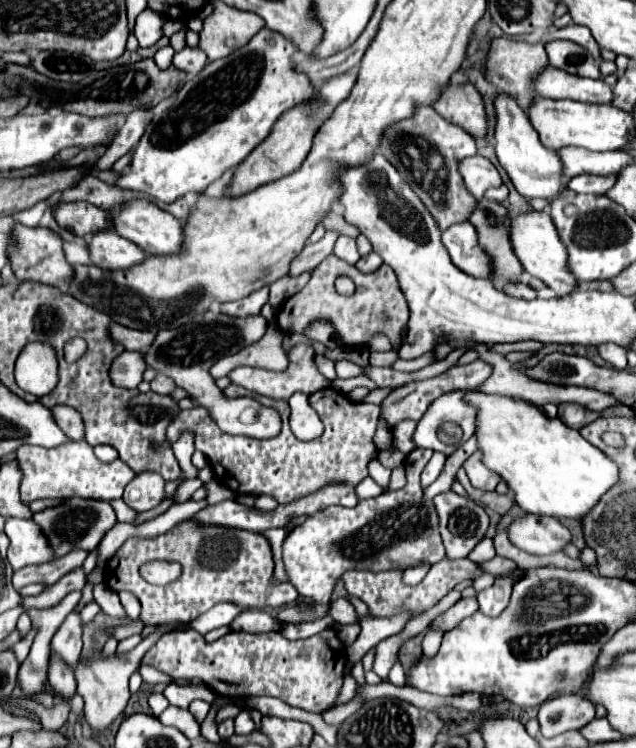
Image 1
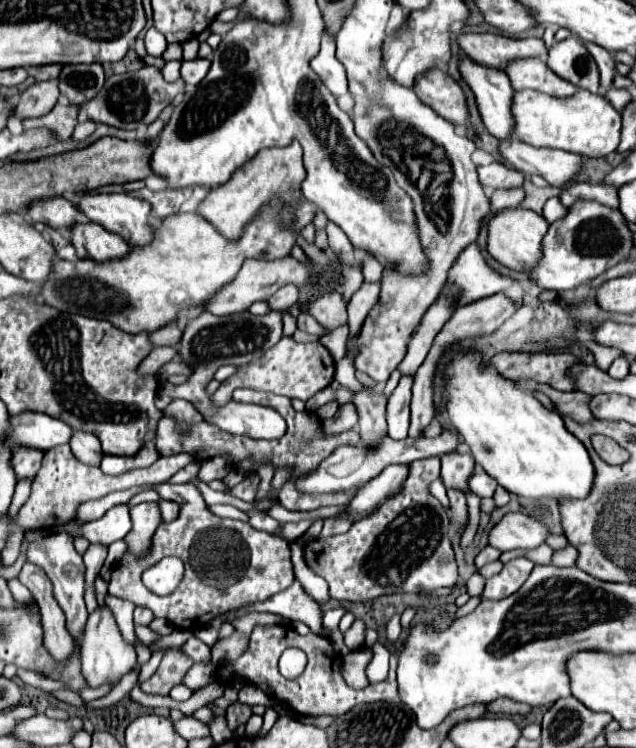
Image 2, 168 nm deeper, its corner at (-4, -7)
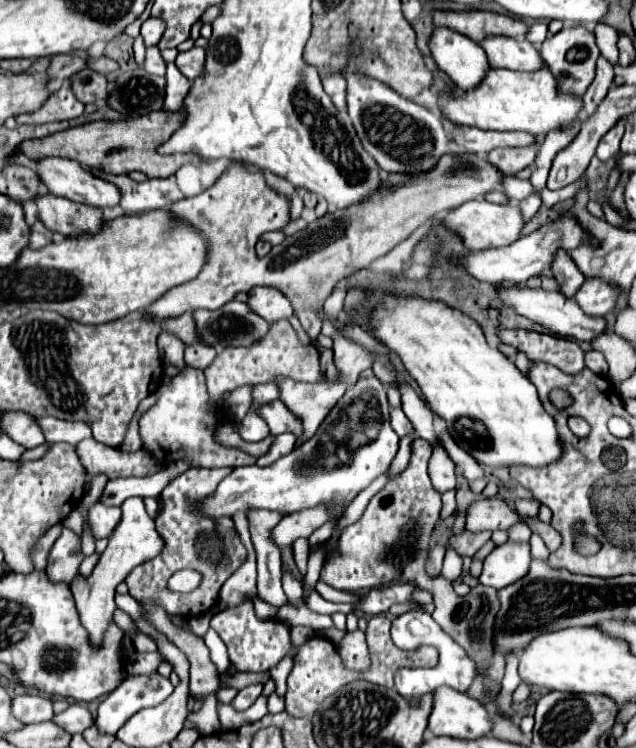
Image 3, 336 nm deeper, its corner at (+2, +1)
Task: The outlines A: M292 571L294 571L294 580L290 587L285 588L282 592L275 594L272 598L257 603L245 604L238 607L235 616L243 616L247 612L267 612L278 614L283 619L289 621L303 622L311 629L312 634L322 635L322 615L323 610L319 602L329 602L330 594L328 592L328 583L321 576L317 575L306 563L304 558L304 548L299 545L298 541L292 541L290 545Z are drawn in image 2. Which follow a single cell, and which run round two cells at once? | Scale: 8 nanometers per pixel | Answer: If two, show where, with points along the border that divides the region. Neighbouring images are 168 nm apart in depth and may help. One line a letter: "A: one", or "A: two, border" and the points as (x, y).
A: two, border (294, 579), (313, 598), (319, 601)

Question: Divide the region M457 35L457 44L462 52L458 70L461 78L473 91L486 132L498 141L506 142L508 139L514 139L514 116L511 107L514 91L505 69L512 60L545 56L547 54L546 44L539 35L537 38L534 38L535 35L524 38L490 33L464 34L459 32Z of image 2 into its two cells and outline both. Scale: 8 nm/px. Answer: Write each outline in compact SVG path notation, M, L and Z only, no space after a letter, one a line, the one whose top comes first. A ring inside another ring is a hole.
M459 32L457 35L457 44L468 59L473 59L484 67L495 68L498 71L504 71L512 60L547 54L546 44L539 35L537 38L534 38L535 35L524 38L490 33Z
M464 53L460 55L461 60L459 60L458 64L459 73L461 74L461 78L465 80L464 82L473 91L486 132L489 132L498 141L506 142L508 139L514 139L514 116L512 115L511 107L514 91L506 71L484 67L484 65L476 63L473 59L468 59Z

